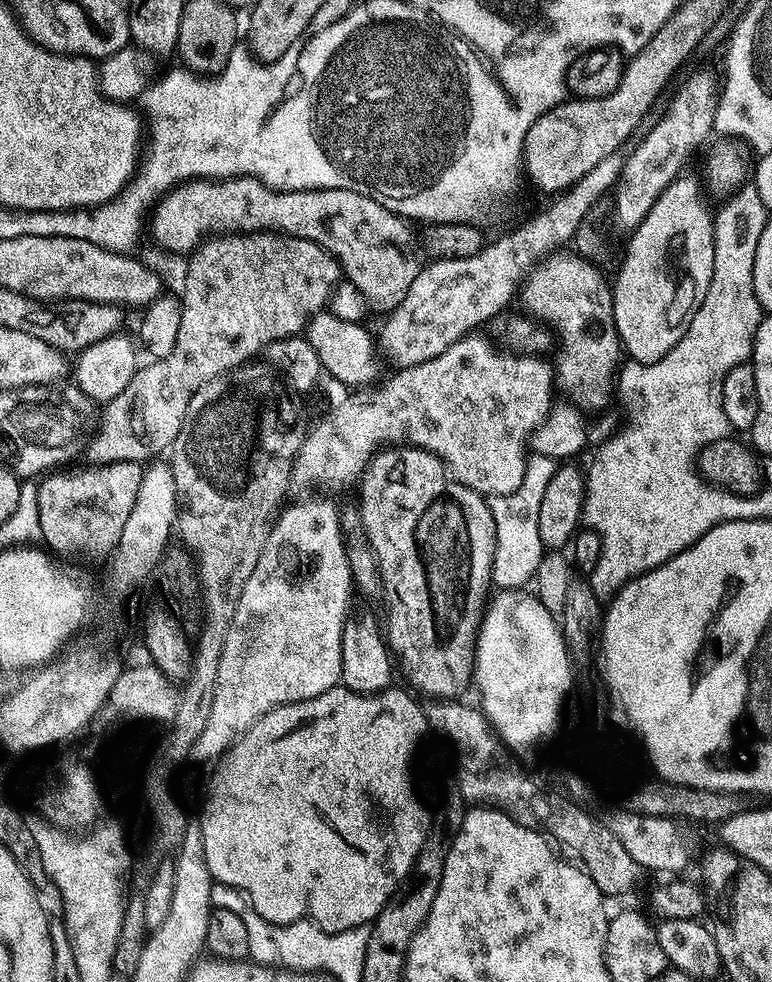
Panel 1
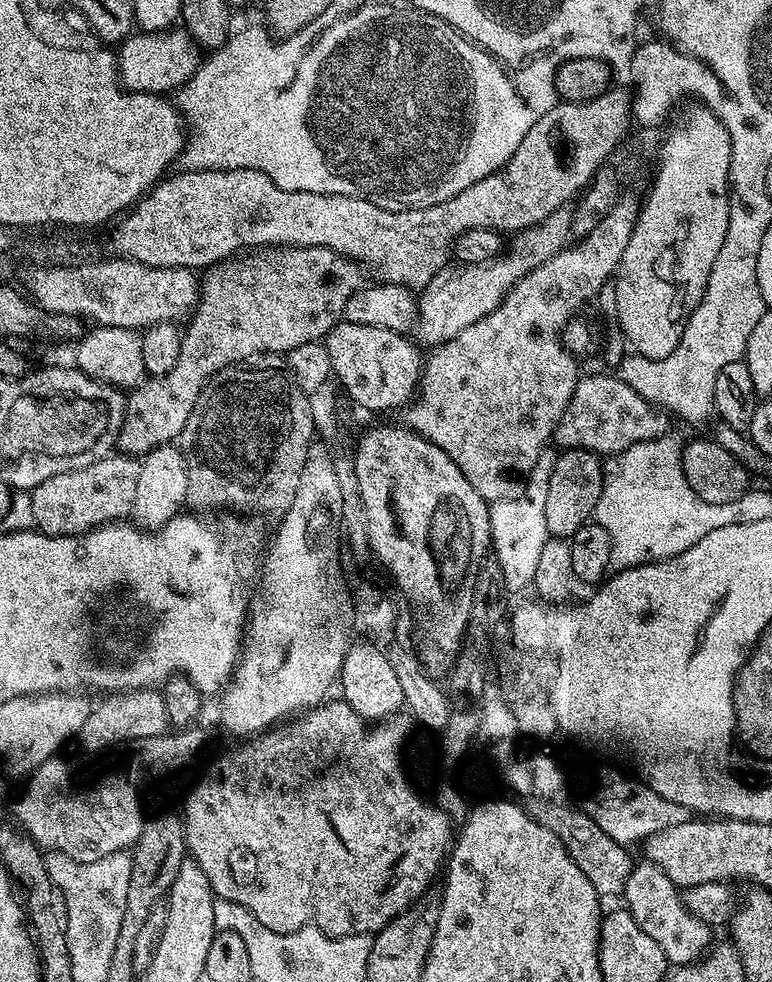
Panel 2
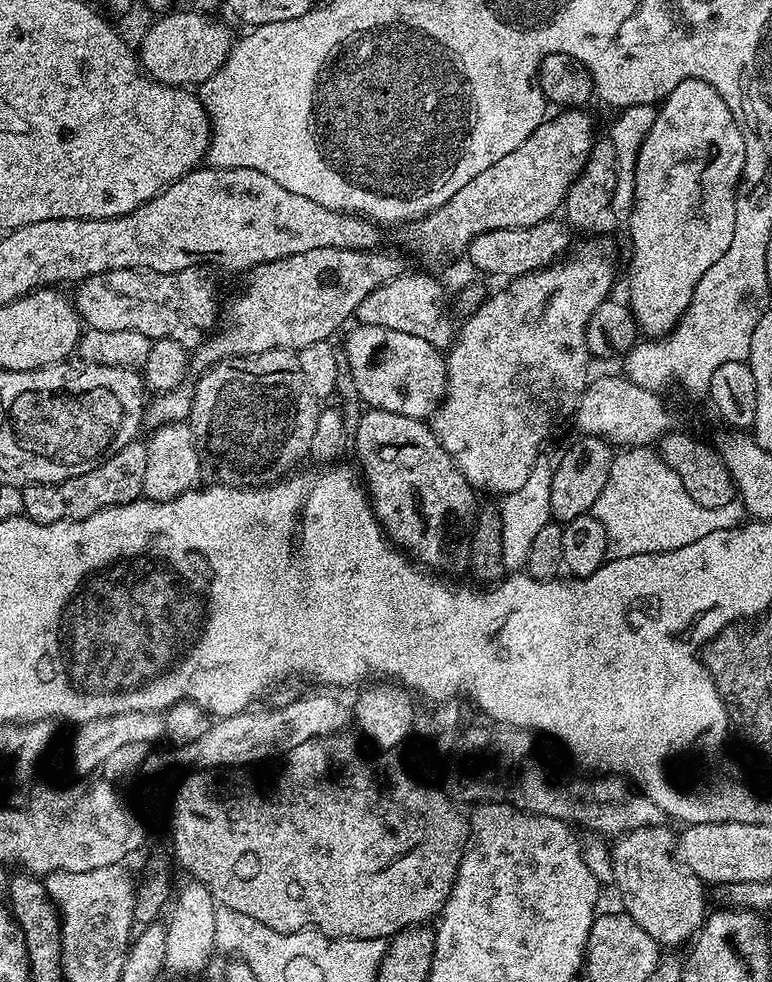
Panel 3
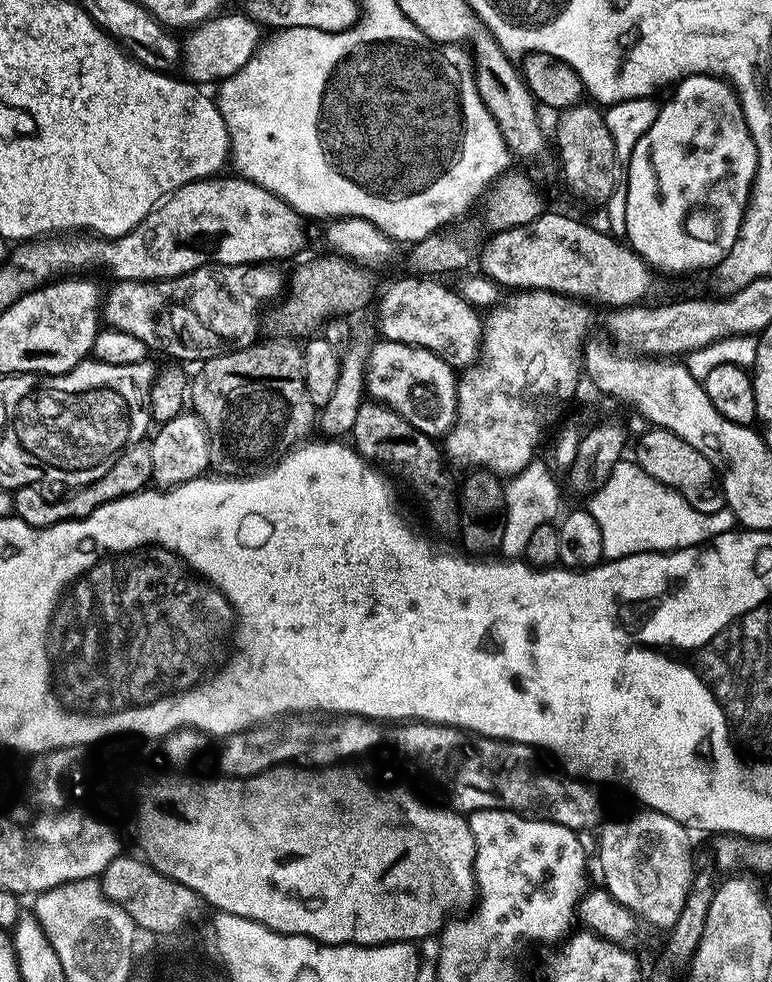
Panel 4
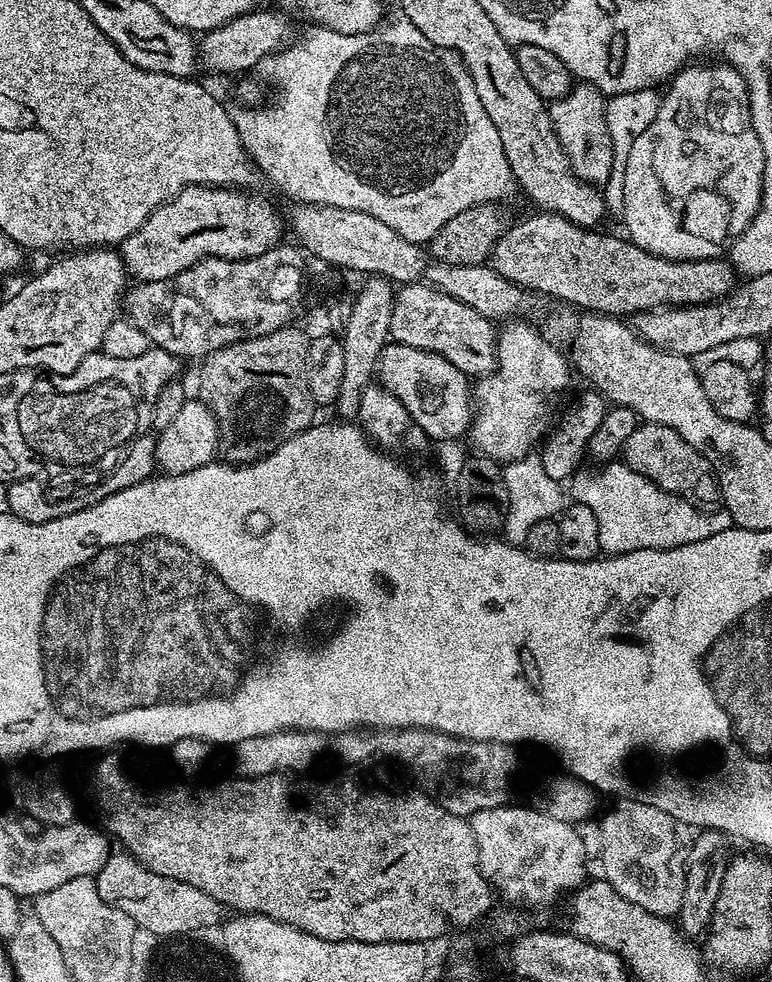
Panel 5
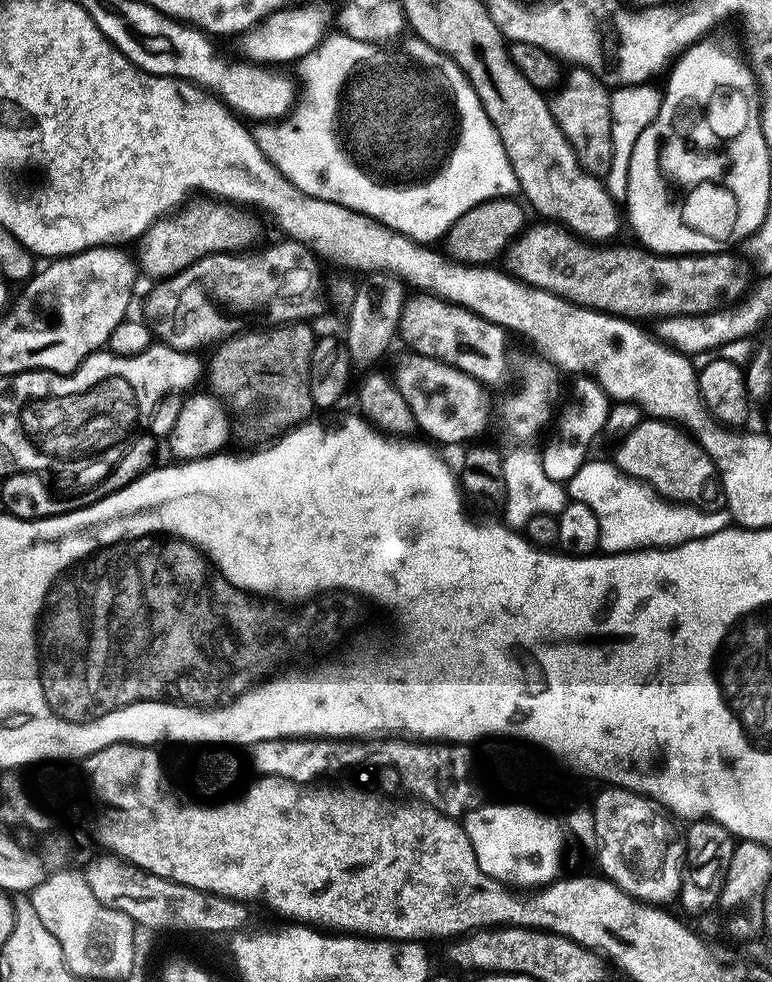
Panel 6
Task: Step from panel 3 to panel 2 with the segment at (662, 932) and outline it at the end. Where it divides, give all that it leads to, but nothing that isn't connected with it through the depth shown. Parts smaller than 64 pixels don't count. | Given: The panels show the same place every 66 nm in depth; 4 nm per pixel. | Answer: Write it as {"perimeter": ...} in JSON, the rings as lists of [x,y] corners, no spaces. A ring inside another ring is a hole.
{"perimeter":[[[641,863],[638,866],[636,864],[625,878],[622,900],[628,903],[625,904],[626,911],[632,915],[634,922],[638,922],[638,926],[642,926],[642,930],[646,930],[646,934],[650,934],[650,938],[654,938],[654,942],[658,942],[658,946],[662,946],[662,954],[668,959],[669,965],[679,966],[696,963],[709,951],[714,940],[714,937],[712,937],[713,929],[684,905],[681,889],[666,876],[657,864]]]}

